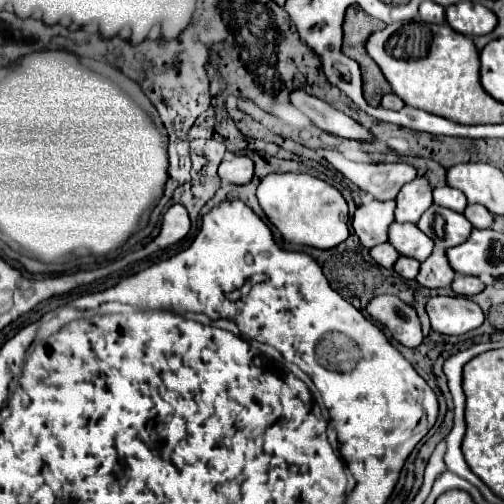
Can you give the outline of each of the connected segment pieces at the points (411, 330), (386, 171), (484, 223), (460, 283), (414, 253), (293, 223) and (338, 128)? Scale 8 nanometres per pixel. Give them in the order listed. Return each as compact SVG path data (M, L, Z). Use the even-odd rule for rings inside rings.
M379 295L371 299L371 303L367 305L367 313L375 321L383 323L391 331L393 339L401 345L413 349L423 341L417 311L411 305L403 303L399 297Z
M325 151L325 159L351 183L355 183L361 191L373 195L379 201L395 199L399 189L417 177L417 171L405 163L363 165L363 163L347 161L337 151Z
M467 205L463 215L469 219L469 223L475 229L487 229L493 223L493 215L485 207L481 207L481 205Z
M457 275L453 279L453 285L451 289L457 293L457 295L463 295L463 297L471 297L471 295L477 295L485 289L485 285L477 279L477 277L465 277L465 275Z
M391 223L389 243L399 251L399 255L425 261L433 251L433 241L417 229L413 223Z
M269 173L257 187L257 201L267 219L291 245L331 249L349 237L349 211L343 195L329 183L307 173Z
M293 91L291 103L297 109L301 109L307 117L311 117L319 129L323 129L331 135L337 135L343 139L353 139L353 141L363 141L363 143L373 141L373 133L367 127L357 123L353 117L337 111L329 103L307 95L305 91Z

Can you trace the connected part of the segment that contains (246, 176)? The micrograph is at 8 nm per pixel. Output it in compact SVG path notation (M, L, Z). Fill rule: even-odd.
M229 157L219 165L219 177L233 185L245 185L253 179L253 161L249 157Z

